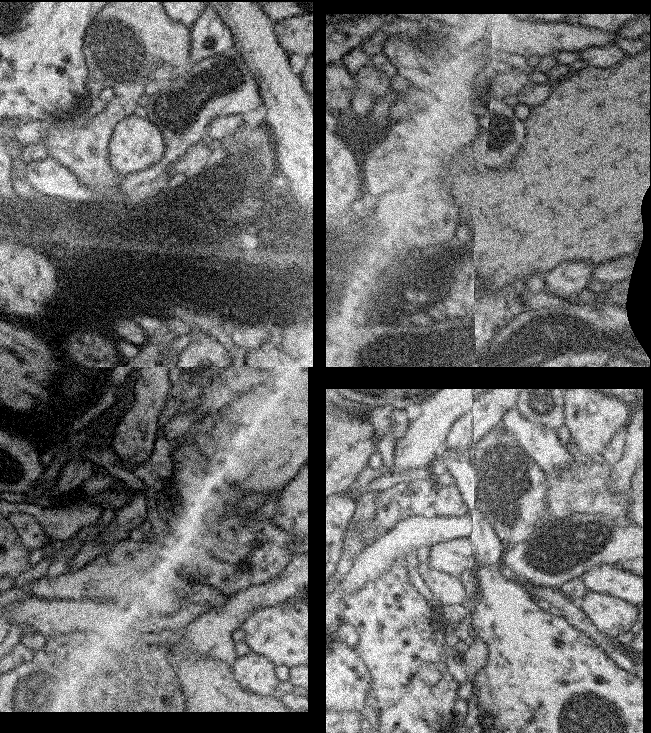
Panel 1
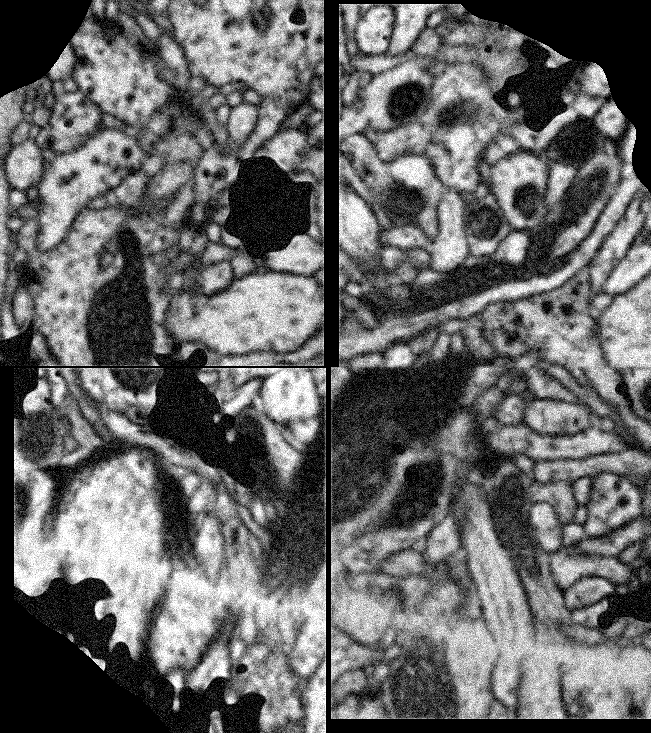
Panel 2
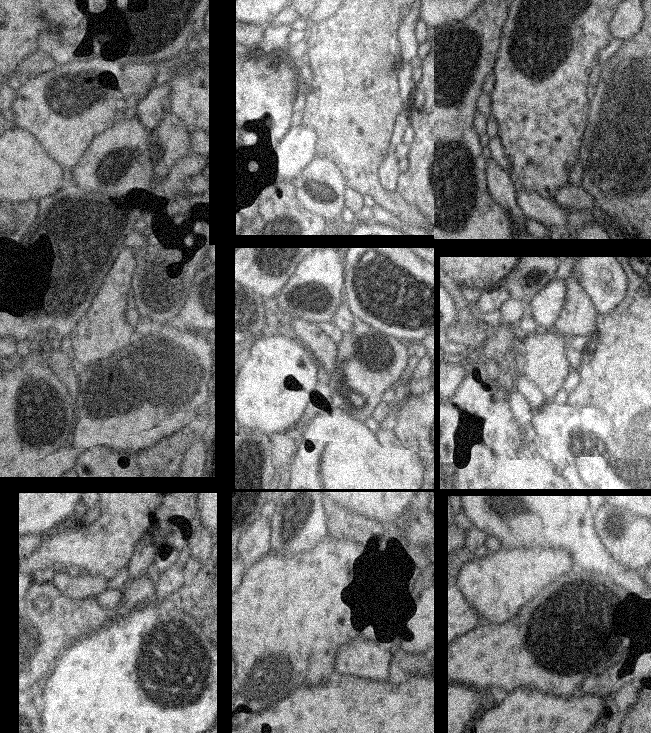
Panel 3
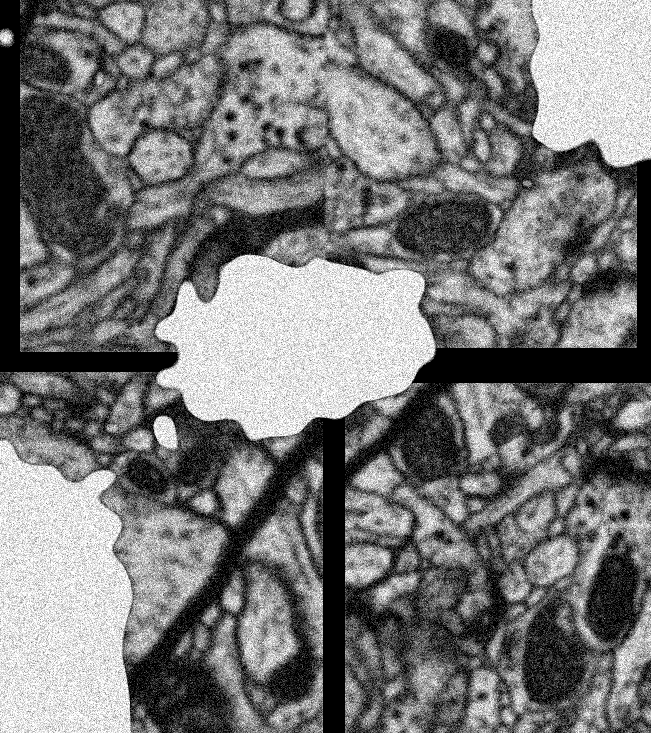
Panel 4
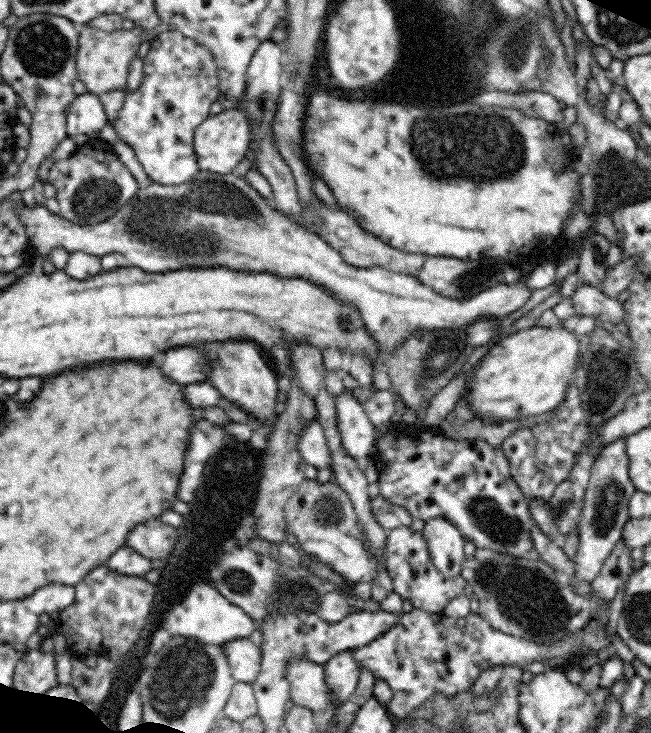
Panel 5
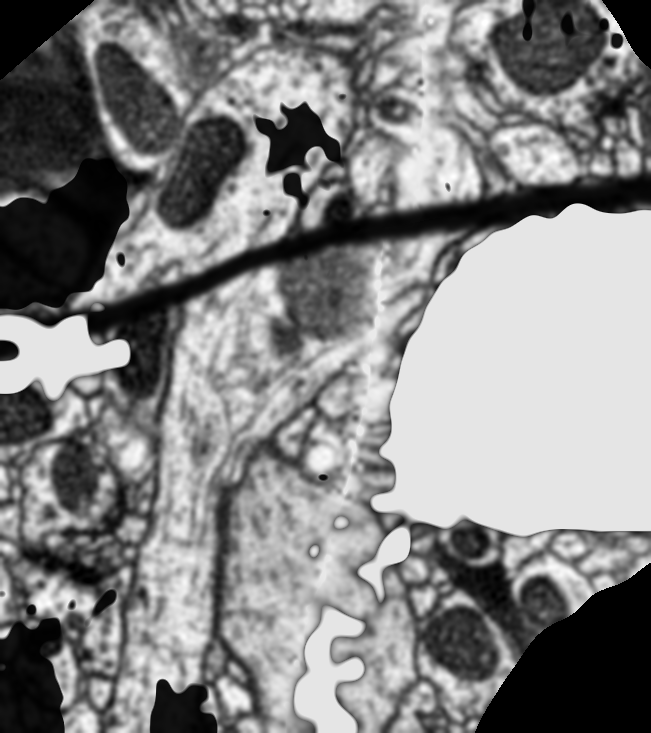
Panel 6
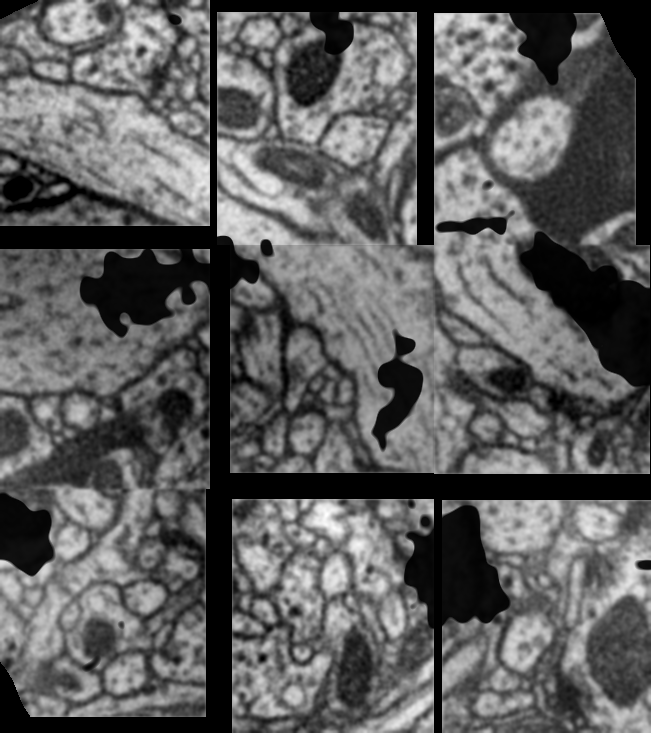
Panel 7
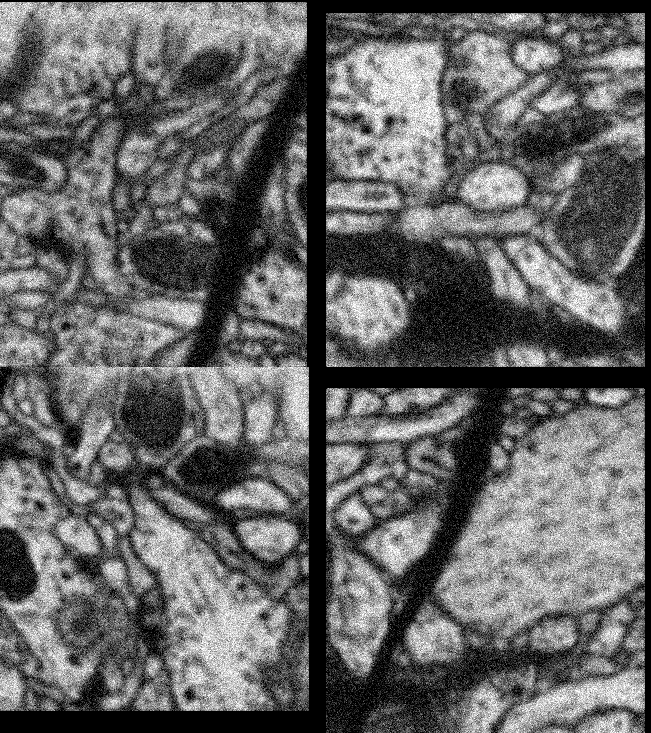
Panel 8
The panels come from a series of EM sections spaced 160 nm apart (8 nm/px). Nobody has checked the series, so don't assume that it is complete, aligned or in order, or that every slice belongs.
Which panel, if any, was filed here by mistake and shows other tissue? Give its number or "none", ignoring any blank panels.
3

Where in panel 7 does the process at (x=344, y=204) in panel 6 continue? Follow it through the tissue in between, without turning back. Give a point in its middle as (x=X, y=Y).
(x=491, y=370)

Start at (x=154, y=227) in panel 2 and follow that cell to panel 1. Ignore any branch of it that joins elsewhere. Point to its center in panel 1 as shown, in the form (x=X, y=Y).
(x=215, y=546)

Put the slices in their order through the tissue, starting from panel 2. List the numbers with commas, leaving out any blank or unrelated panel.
2, 1, 8, 4, 5, 7, 6

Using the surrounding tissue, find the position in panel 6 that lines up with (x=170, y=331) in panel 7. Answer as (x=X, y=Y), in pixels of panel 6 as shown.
(x=314, y=513)

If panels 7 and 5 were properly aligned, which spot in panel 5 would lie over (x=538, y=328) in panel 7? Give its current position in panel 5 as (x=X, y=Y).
(x=482, y=218)

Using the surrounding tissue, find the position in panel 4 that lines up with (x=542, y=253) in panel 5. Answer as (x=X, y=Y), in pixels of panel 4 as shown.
(x=514, y=118)

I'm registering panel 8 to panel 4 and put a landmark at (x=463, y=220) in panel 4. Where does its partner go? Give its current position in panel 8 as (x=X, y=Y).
(x=181, y=262)

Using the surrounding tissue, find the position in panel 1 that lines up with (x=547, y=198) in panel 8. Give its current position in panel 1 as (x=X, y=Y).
(x=195, y=152)

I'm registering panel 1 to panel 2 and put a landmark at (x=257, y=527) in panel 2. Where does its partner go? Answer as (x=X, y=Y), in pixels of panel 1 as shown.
(x=135, y=288)

